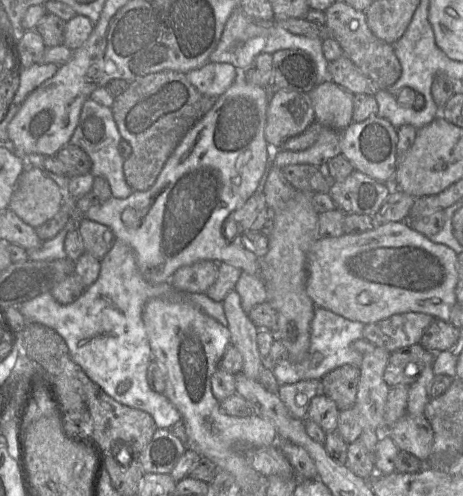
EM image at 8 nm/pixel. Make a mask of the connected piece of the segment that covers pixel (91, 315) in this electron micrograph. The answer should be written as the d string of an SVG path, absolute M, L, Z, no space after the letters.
M118 239L101 260L96 281L77 300L60 304L50 292L44 292L22 303L18 310L25 318L25 326L39 323L54 329L65 341L73 361L110 397L123 405L147 412L158 429L170 429L181 421L182 416L164 394L153 391L147 382L147 368L153 355L142 311L145 303L154 297L189 302L228 327L222 302L212 300L205 293L176 291L169 281L159 284L146 281L131 247Z

